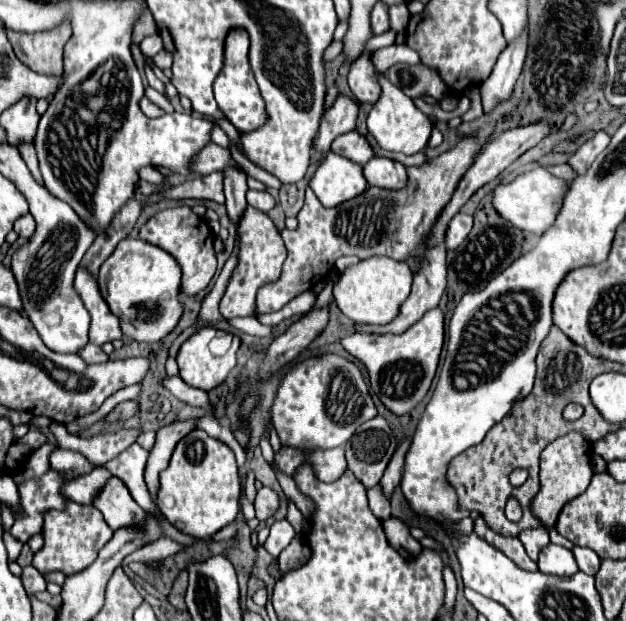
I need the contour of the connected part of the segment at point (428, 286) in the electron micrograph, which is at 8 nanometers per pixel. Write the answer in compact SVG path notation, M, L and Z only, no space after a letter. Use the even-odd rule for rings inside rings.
M444 244L440 246L434 246L434 248L428 248L428 252L424 254L422 258L422 268L418 274L414 274L414 282L412 282L412 292L410 296L402 302L400 310L398 310L398 316L384 324L384 326L370 326L370 324L364 324L364 326L354 326L356 332L366 332L366 334L402 334L404 330L408 330L412 324L416 324L428 310L436 308L442 294L446 290L446 248Z

